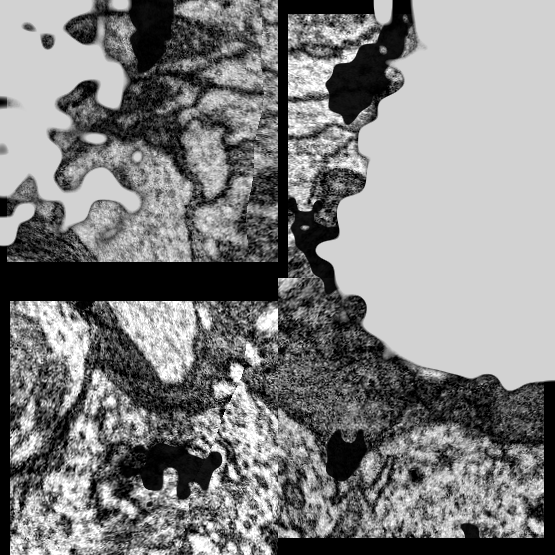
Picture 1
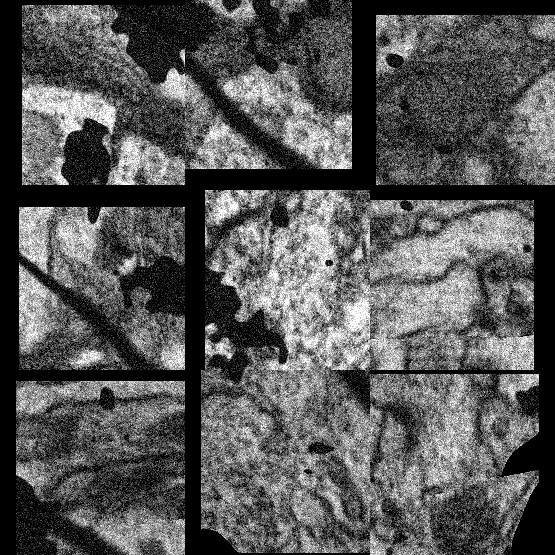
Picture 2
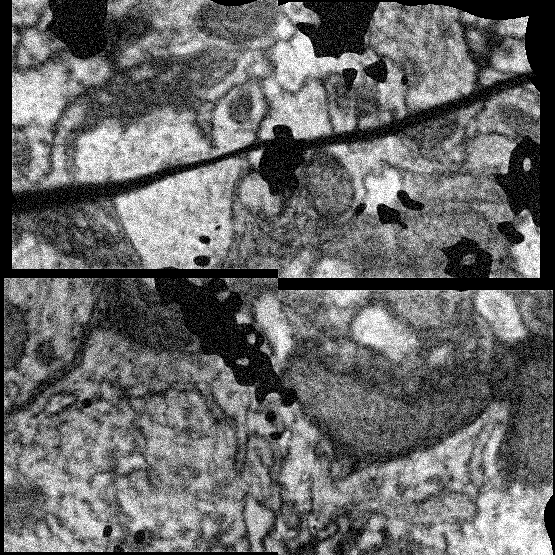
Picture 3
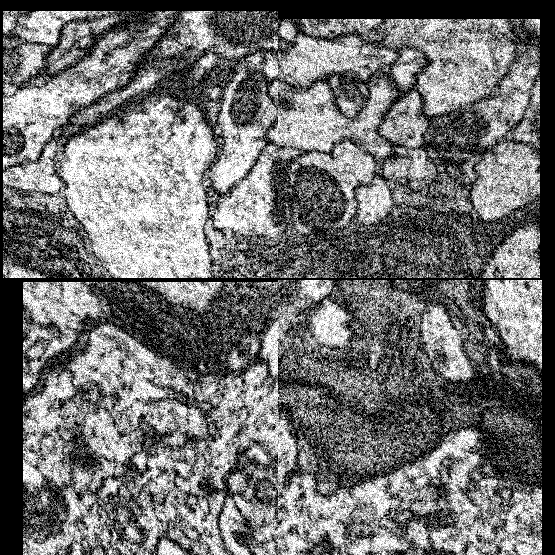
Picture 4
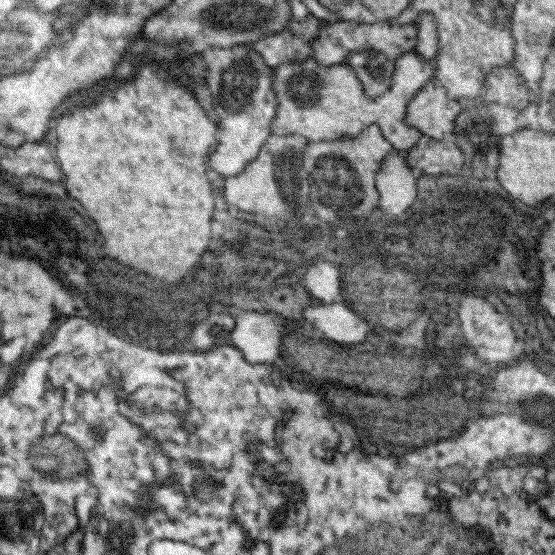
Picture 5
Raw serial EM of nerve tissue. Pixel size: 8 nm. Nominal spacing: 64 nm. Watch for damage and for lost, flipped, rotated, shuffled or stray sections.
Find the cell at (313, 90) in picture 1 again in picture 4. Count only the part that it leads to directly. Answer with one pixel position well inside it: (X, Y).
(310, 58)

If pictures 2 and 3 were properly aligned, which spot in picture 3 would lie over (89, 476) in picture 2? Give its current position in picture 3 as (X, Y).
(100, 93)

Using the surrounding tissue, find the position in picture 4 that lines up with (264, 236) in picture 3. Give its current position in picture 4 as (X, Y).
(245, 270)

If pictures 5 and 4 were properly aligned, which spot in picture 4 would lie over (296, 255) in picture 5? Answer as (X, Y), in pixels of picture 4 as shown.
(281, 270)

